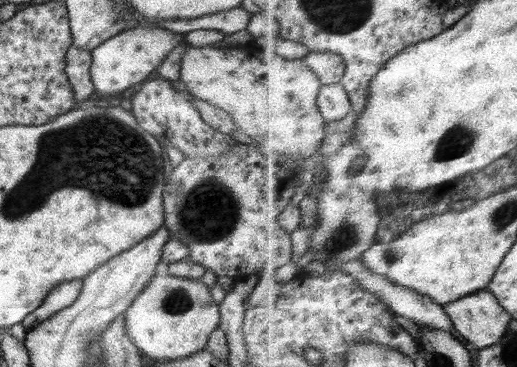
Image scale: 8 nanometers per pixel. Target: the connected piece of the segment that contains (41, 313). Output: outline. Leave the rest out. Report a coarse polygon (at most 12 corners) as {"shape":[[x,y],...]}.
{"shape":[[82,279],[62,281],[40,306],[26,315],[26,331],[72,305]]}

